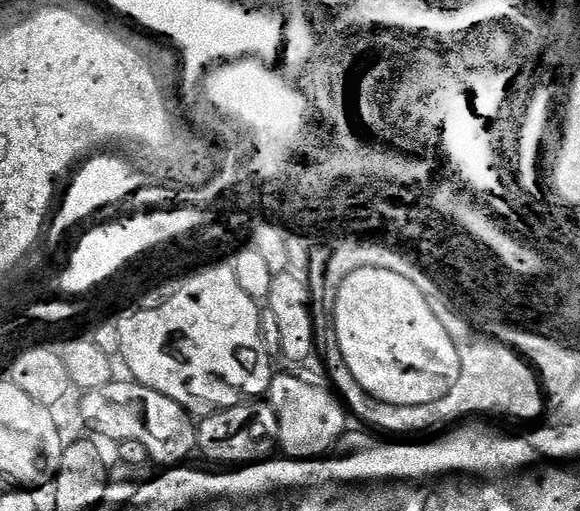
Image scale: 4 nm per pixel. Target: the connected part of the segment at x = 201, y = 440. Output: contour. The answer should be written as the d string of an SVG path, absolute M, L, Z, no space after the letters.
M263 399L205 416L196 426L196 447L199 455L213 460L216 463L213 465L216 466L247 466L261 463L277 451L279 442L278 418L271 404Z

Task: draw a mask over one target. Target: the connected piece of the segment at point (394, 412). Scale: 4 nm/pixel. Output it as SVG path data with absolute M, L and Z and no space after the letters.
M432 300L430 310L434 310L438 322L446 326L446 334L454 337L458 350L460 373L458 382L450 386L450 394L446 394L438 402L422 406L394 406L390 402L382 402L382 398L374 398L374 394L366 391L362 382L358 382L358 378L350 374L350 366L346 366L346 358L342 358L342 350L338 346L326 346L322 360L328 367L331 387L353 417L356 415L362 423L369 424L380 432L393 432L396 435L393 437L408 438L411 437L408 436L411 432L428 432L439 424L448 424L451 420L460 420L475 412L497 412L500 416L513 416L516 420L537 419L536 421L545 415L546 396L537 373L527 360L507 347L504 349L496 338L478 337L475 331L464 328L464 324L458 323L456 316L452 316L451 310L439 300Z

